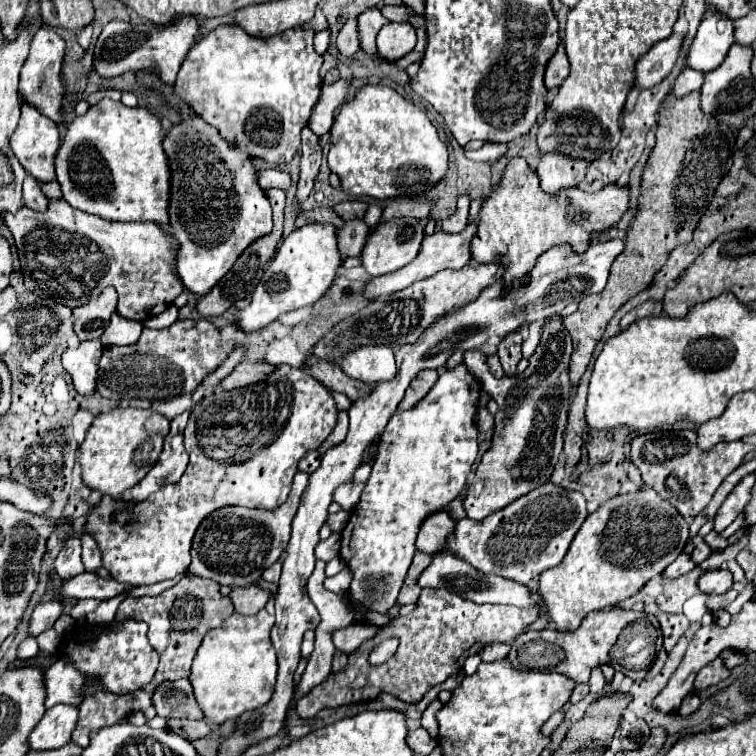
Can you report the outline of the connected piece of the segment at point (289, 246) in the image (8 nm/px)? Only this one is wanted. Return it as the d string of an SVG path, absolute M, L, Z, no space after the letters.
M311 223L301 229L295 229L289 237L283 239L279 247L279 255L275 255L269 267L265 269L263 281L255 287L251 303L235 313L235 327L243 333L253 333L267 327L283 313L319 301L321 295L333 283L341 259L343 257L337 249L337 235L333 225Z

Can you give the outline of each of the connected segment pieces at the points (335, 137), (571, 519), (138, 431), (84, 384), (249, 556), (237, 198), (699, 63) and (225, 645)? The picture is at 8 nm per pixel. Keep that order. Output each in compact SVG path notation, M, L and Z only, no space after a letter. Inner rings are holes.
M365 85L335 117L327 163L331 173L337 173L341 179L347 195L367 195L387 201L401 197L413 187L415 177L423 181L419 183L423 191L433 189L447 175L449 153L437 129L419 107L387 85ZM407 173L411 173L411 177Z
M547 481L543 487L533 489L529 495L513 501L503 511L493 513L483 521L459 519L455 533L449 539L449 549L487 575L497 573L519 583L529 583L545 569L563 561L587 515L585 497L581 493L565 491Z
M115 407L97 415L79 447L77 461L83 469L83 483L89 489L99 489L111 497L119 497L121 493L129 491L129 487L143 479L149 473L149 467L157 463L169 427L169 419L153 409Z
M83 341L77 349L63 353L63 367L71 377L75 391L89 397L97 389L99 361L103 355L103 345L99 341Z
M299 471L295 475L287 501L275 511L223 507L221 511L215 511L211 517L207 517L195 533L193 547L191 547L193 561L187 573L197 577L207 577L217 581L219 585L229 585L229 587L253 585L257 579L261 579L261 573L269 569L273 563L277 563L281 553L287 549L291 521L293 521L293 515L297 513L297 507L301 503L301 495L307 489L307 483L309 483L309 475Z
M191 117L189 121L171 127L171 131L165 135L165 153L169 155L171 163L169 217L173 233L181 245L177 253L177 273L183 285L201 297L217 285L217 281L233 267L249 243L271 231L271 205L255 181L257 171L253 169L251 159L245 153L233 151L229 143L219 137L219 131L199 117Z
M713 11L707 13L697 29L695 41L687 55L687 65L703 73L719 67L729 47L735 43L733 31L733 21L721 19L721 15L713 15Z
M261 609L253 617L233 613L223 627L205 633L201 647L191 665L191 685L195 699L211 725L237 719L245 711L253 711L269 703L277 677L277 657L269 639L275 617Z

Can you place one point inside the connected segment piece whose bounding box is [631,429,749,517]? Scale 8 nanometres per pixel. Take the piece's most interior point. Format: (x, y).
(670, 462)

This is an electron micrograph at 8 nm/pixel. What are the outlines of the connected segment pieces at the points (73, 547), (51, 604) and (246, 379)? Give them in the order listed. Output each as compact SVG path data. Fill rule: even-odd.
M77 537L69 539L65 547L59 551L55 559L55 571L61 579L73 579L75 575L85 571L81 563L81 541Z
M47 601L47 603L39 603L31 615L31 621L29 621L29 629L27 629L27 635L29 637L37 637L41 635L43 631L51 629L53 623L57 621L57 617L63 613L63 605L57 603L57 601Z
M243 361L243 363L239 363L235 367L235 371L229 377L225 377L221 381L221 387L223 389L237 389L237 387L253 385L253 383L257 383L257 381L267 379L269 375L273 375L273 371L275 371L275 367L269 365L269 363L265 363L265 361L255 361L255 363Z

